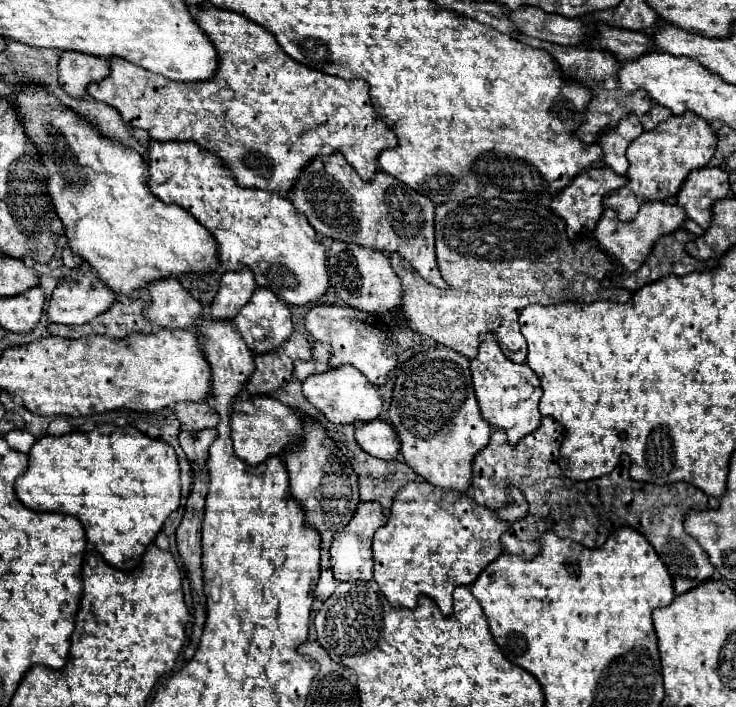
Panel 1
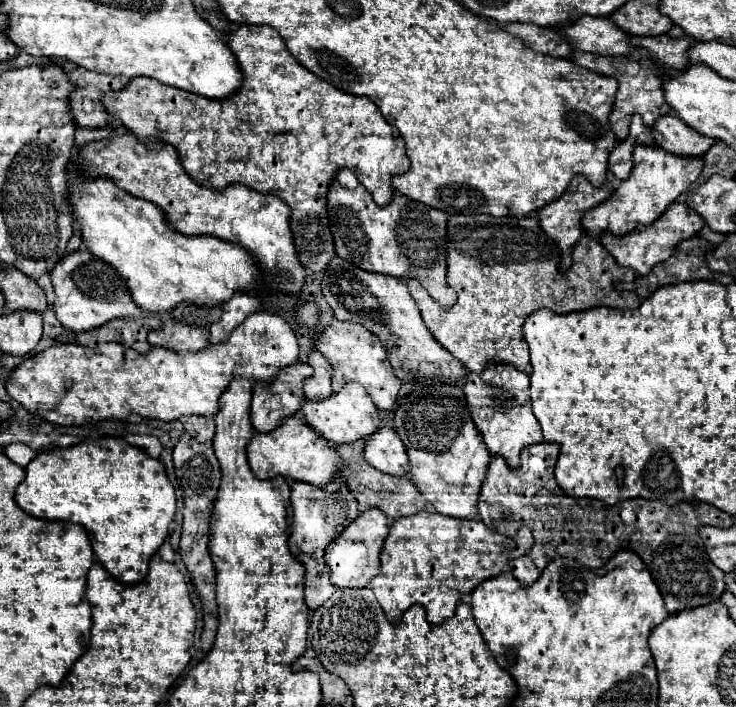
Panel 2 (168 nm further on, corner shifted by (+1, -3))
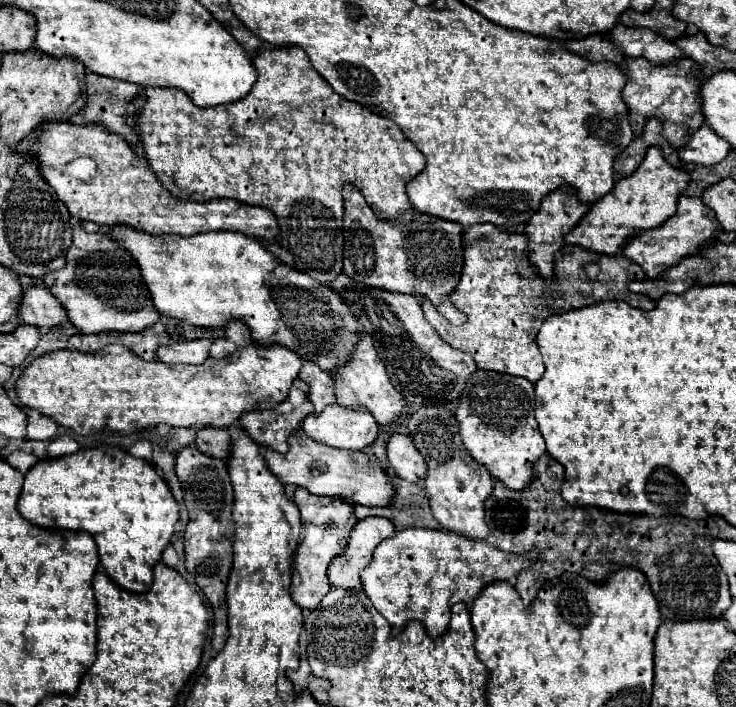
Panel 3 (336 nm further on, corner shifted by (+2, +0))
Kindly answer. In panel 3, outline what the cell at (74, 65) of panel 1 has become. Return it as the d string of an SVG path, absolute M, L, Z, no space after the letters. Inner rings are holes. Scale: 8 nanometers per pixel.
M87 72L87 106L73 116L73 124L103 124L107 130L127 136L127 142L135 144L139 138L127 126L127 104L139 94L139 86L125 84Z

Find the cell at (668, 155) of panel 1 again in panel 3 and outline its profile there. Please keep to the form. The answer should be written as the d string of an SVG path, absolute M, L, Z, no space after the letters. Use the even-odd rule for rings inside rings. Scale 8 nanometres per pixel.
M651 146L639 168L631 176L621 178L609 194L595 202L591 210L581 218L581 224L577 224L577 228L565 236L565 242L595 250L599 254L619 252L627 238L631 238L635 232L655 228L673 216L677 198L687 188L689 178L691 174L685 168L671 166L661 156L661 150L657 146Z

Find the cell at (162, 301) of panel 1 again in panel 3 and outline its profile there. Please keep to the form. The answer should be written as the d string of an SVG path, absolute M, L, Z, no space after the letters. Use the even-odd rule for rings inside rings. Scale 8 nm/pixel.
M183 340L157 348L157 358L167 364L201 364L209 356L211 340Z

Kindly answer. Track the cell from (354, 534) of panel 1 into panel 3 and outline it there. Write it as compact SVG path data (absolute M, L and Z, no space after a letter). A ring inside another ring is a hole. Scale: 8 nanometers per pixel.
M369 516L353 526L349 544L341 556L335 556L327 568L327 576L335 588L359 588L359 572L367 568L373 560L373 550L377 544L393 536L395 528L387 518Z

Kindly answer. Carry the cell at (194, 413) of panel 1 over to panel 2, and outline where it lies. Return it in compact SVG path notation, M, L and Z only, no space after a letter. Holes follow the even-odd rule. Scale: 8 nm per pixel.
M188 417L184 421L184 429L190 437L194 437L198 443L208 443L214 439L214 433L216 433L216 423L214 423L214 417Z

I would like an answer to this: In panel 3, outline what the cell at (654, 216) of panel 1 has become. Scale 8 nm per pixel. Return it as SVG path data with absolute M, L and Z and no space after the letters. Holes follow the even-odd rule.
M681 196L677 200L677 212L675 212L675 216L671 216L659 228L641 230L637 236L633 236L625 244L623 256L629 258L629 260L633 260L635 264L639 264L643 268L643 272L645 272L647 278L657 278L665 268L675 266L681 258L685 258L691 252L695 252L695 248L711 242L715 238L717 230L719 230L719 224L715 220L715 214L713 214L711 208L705 208L705 204L701 202L701 198Z

